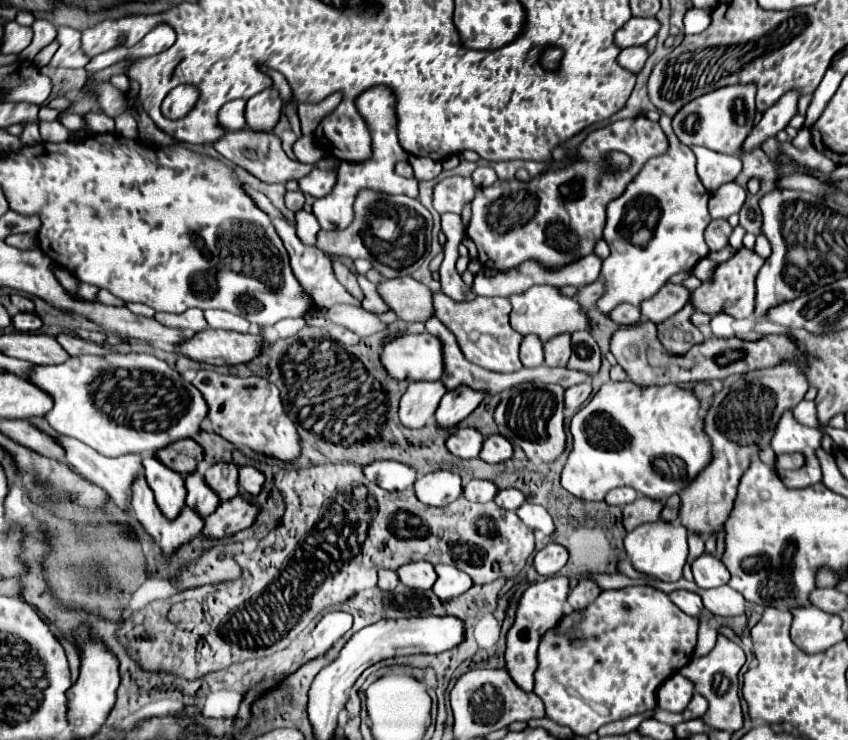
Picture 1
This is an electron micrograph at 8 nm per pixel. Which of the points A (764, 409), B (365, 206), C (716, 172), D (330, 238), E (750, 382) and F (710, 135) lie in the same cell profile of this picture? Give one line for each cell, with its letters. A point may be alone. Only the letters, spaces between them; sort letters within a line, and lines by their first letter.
A E
B D
C
F

